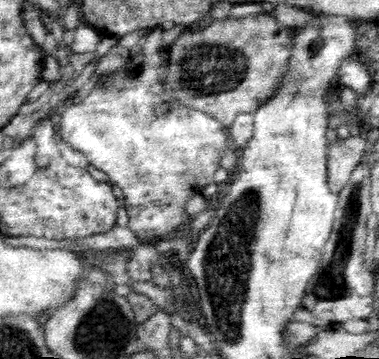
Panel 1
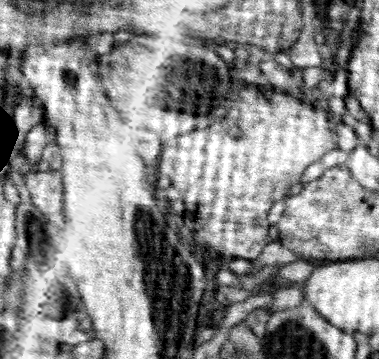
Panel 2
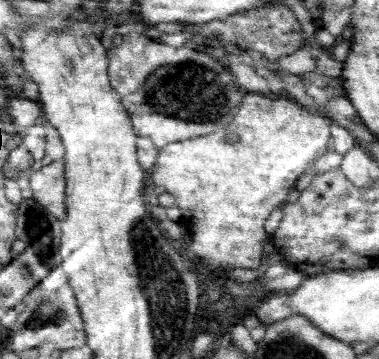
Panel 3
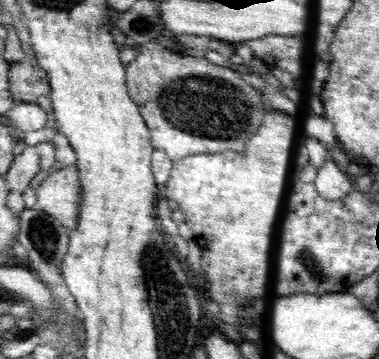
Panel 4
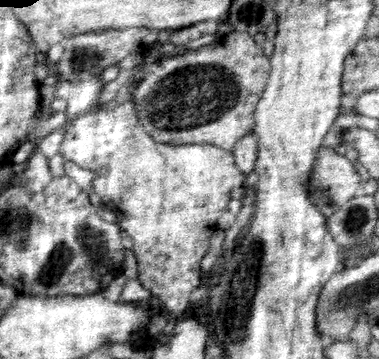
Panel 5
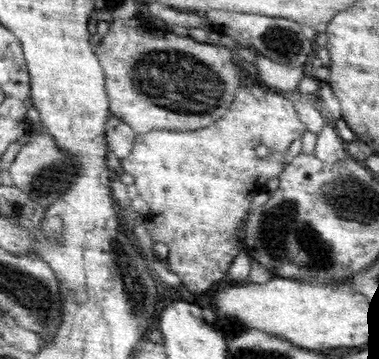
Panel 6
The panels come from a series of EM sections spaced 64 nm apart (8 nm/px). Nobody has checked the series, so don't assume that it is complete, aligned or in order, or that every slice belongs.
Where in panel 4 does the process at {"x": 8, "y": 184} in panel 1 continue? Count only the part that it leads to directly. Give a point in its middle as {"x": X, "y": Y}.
{"x": 332, "y": 186}

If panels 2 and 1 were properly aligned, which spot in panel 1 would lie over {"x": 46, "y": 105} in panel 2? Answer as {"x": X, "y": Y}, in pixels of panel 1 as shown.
{"x": 339, "y": 72}

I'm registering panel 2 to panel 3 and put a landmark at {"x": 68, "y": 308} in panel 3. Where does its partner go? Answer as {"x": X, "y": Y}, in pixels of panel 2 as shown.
{"x": 69, "y": 301}

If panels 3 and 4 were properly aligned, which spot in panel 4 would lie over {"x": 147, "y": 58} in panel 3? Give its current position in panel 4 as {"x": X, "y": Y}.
{"x": 164, "y": 71}

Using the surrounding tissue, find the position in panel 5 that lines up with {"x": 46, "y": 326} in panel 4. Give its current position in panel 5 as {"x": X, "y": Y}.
{"x": 356, "y": 312}

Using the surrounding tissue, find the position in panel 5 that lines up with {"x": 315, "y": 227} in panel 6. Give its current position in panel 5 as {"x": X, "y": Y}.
{"x": 55, "y": 247}

